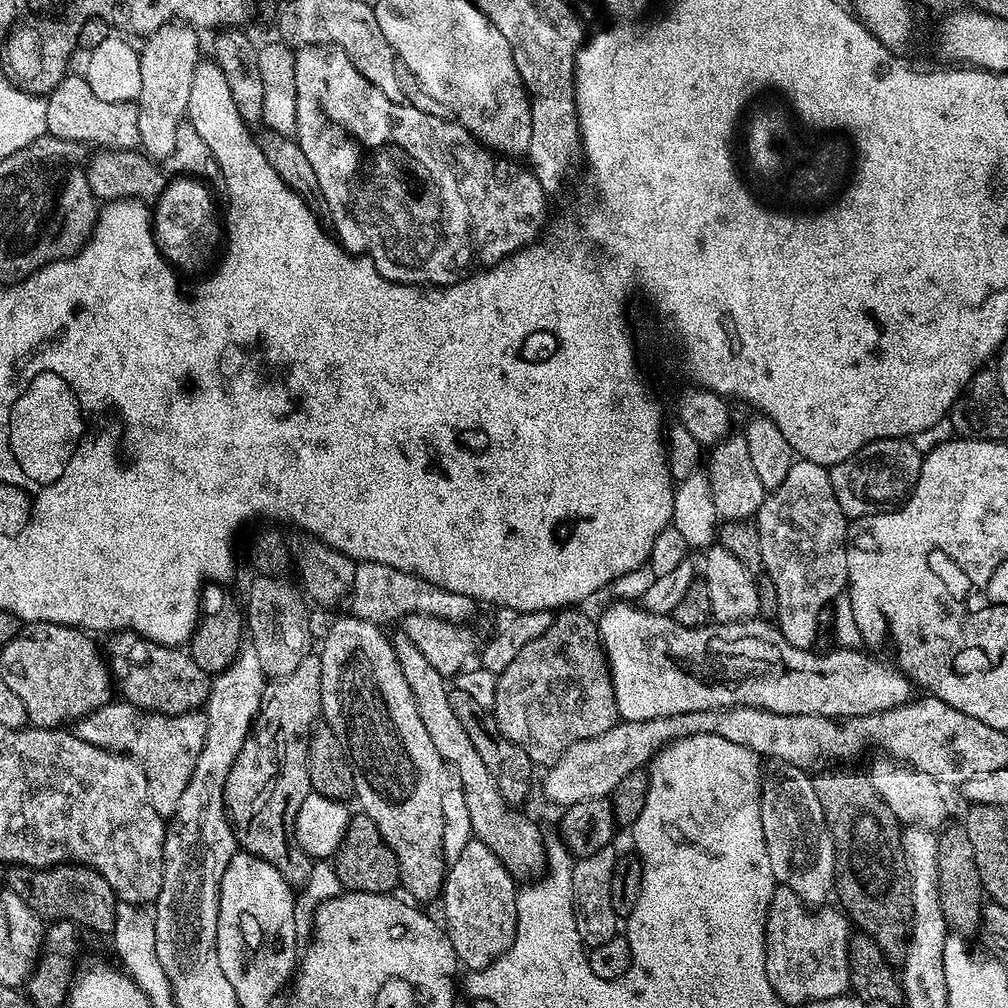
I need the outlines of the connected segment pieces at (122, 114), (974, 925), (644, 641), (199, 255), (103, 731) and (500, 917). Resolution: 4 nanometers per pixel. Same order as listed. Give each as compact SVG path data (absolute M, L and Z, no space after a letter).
M69 74L54 86L52 92L47 93L44 105L46 106L47 135L57 136L63 140L73 140L75 144L85 146L96 145L99 149L139 149L140 135L138 134L138 110L135 103L106 102L98 98L94 90L90 90L87 80L80 74Z
M952 822L937 835L936 841L938 842L938 902L942 902L942 914L953 933L965 938L975 937L980 927L980 914L984 911L986 897L982 878L978 878L978 866L974 866L974 849L970 846L970 838L966 838L963 823Z
M612 602L612 605L598 616L600 630L600 645L604 648L604 656L608 659L608 670L612 678L612 689L616 699L616 714L620 720L630 722L642 722L650 718L662 718L674 714L686 714L687 712L705 712L715 708L765 708L774 714L814 714L815 716L830 716L833 718L847 718L850 716L869 716L875 712L885 712L891 708L897 708L909 703L913 699L914 685L895 663L887 664L876 656L867 656L864 650L840 648L836 652L828 652L825 656L819 656L816 650L790 646L790 642L784 640L779 627L775 623L753 618L742 620L738 624L722 624L709 622L702 628L686 628L672 619L671 616L659 616L645 612L632 602Z
M179 175L167 181L165 189L154 203L152 221L156 245L165 260L177 269L196 270L202 267L207 253L218 238L214 202L207 188L196 177Z
M127 702L116 703L106 703L89 716L83 716L71 725L70 731L82 738L82 742L108 748L111 752L122 752L137 760L146 774L150 806L154 806L160 816L170 818L178 810L178 802L194 774L194 768L198 766L208 717L200 710L167 716L161 712L145 712L143 708Z
M475 838L471 840L466 850L462 850L462 854L458 854L458 858L447 865L442 893L442 901L444 900L442 924L447 931L448 941L454 946L457 961L463 967L465 964L468 970L482 969L506 950L510 950L516 933L517 891L517 881L508 873L506 866L502 866L494 850L490 850L490 846L486 846L481 840Z

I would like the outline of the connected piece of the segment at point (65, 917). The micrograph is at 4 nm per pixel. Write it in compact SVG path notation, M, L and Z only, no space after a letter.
M57 864L54 868L25 868L12 866L7 869L7 891L18 894L33 910L48 922L81 924L92 932L110 934L114 930L114 914L118 897L110 882L86 864Z

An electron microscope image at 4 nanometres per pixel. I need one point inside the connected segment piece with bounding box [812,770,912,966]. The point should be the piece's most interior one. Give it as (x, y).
(872, 882)

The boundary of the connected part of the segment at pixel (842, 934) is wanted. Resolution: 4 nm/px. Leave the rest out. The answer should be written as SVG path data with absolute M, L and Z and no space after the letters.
M783 886L776 887L770 898L764 931L766 978L770 978L770 986L785 1005L807 1006L815 1000L842 996L849 991L852 967L848 961L848 942L852 939L854 932L853 929L848 929L848 924L850 925L849 917L839 907L820 906L813 910L800 901L798 894L794 894L794 890Z

